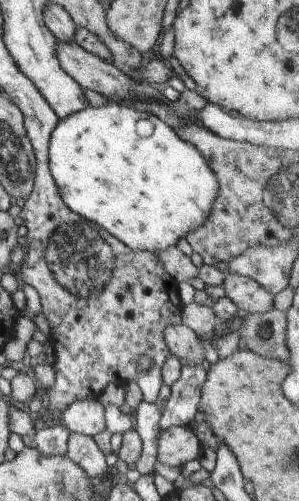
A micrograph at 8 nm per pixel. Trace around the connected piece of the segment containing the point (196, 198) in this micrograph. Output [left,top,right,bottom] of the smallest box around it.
[47,102,219,252]

